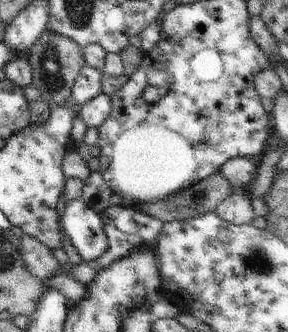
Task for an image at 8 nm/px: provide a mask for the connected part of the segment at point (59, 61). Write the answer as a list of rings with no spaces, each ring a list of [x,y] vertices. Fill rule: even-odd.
[[[45,30],[43,34],[30,46],[30,62],[32,68],[32,84],[41,93],[43,101],[63,105],[62,102],[71,98],[72,88],[84,65],[84,52],[75,41],[55,31]]]

